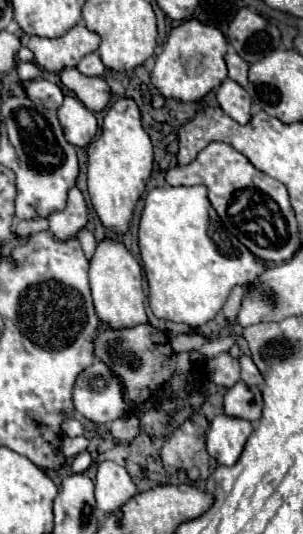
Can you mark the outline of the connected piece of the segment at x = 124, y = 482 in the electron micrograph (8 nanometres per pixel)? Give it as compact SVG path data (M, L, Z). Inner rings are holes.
M102 462L98 466L96 502L106 516L116 514L116 518L122 518L122 506L136 494L138 488L124 466L118 466L114 462Z

